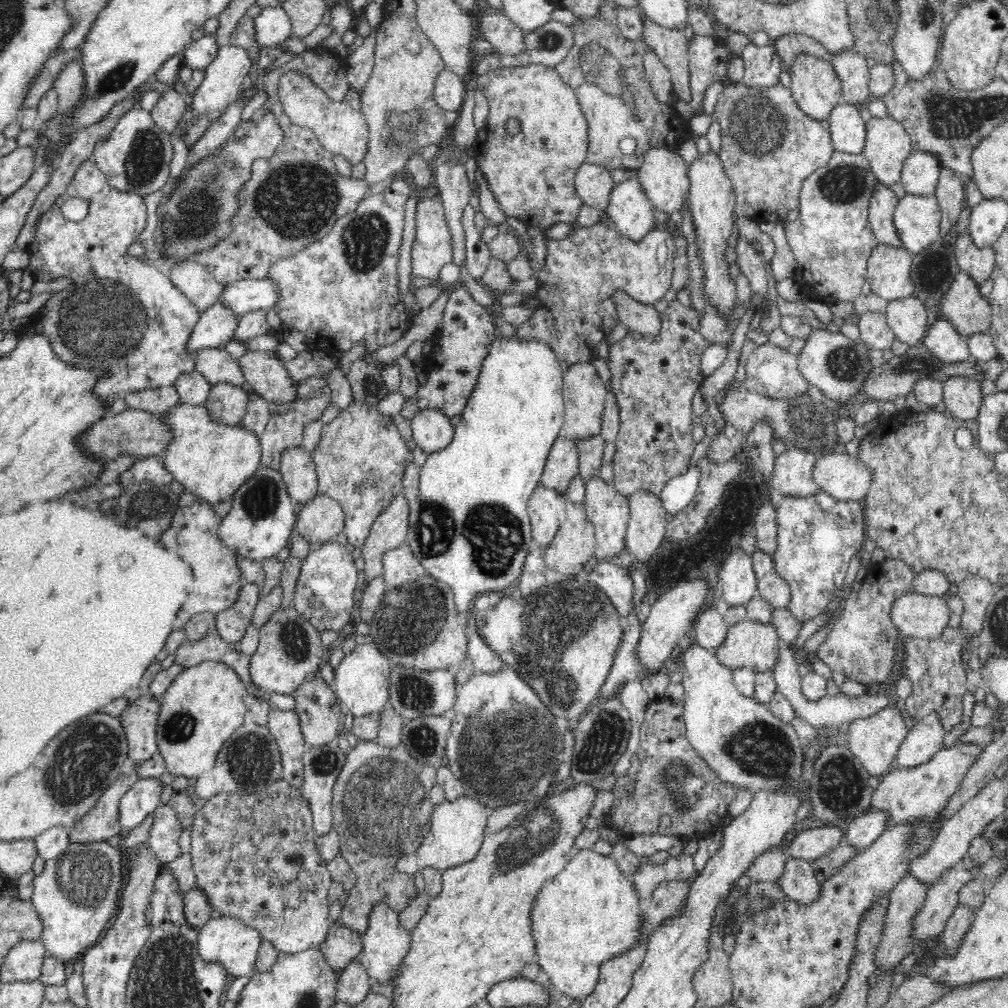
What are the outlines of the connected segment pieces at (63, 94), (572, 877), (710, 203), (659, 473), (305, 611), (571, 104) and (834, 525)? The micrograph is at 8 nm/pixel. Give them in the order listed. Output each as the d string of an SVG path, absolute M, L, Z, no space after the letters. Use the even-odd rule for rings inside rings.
M76 58L70 59L59 70L52 89L58 96L60 112L70 112L80 102L82 96L84 75L81 72L81 63Z
M593 848L575 851L570 861L538 891L530 907L529 931L533 936L536 962L550 982L555 994L566 994L581 1000L596 986L599 964L608 957L631 947L637 937L643 901L634 892L630 878L618 869L617 860L602 856Z
M708 150L706 154L698 154L692 160L692 164L687 167L688 203L696 226L700 253L704 257L706 293L710 297L710 306L716 305L723 315L731 309L736 300L736 282L727 278L728 264L723 259L724 249L728 246L727 241L731 235L730 231L735 224L733 220L735 190L726 169L724 169L721 157L714 150Z
M676 299L666 304L659 317L660 328L655 335L643 335L628 328L624 338L610 344L606 358L610 370L610 392L619 408L619 431L614 440L616 450L612 460L613 485L626 497L639 488L660 496L669 478L687 472L696 445L692 440L695 416L692 415L691 401L705 378L701 356L708 344L699 331L700 315Z
M330 542L313 547L310 554L301 561L300 576L296 580L293 606L300 611L319 633L333 630L340 634L350 622L352 608L355 605L358 570L354 558L344 545Z
M538 63L496 68L477 77L476 86L488 100L490 110L486 126L477 130L474 144L484 146L486 152L476 154L475 159L504 213L545 230L559 222L576 227L576 218L584 202L575 189L573 178L576 169L587 159L588 132L583 107L574 90L561 80L555 67ZM509 119L520 122L519 133L514 138L504 129Z
M820 490L807 497L782 495L774 514L776 552L770 556L776 575L788 585L789 612L800 622L806 622L824 612L836 590L844 584L852 558L864 549L863 505L859 501L836 499Z

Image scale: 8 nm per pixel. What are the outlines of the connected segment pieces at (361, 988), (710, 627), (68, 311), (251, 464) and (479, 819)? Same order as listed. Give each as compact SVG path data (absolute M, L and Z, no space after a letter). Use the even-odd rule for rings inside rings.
M353 960L337 973L337 998L336 1000L355 1005L370 992L370 976L364 965L358 960Z
M712 603L700 610L693 625L696 641L710 651L724 641L729 628L724 622L724 615Z
M89 158L80 165L78 172L76 172L74 178L72 178L72 182L70 182L67 189L57 198L55 204L47 212L44 212L44 215L40 218L35 232L34 242L30 244L29 250L27 251L28 254L30 254L29 268L36 281L54 282L59 276L64 276L72 280L72 285L67 288L60 288L60 292L50 292L48 300L35 312L35 315L32 316L32 320L27 320L23 336L46 336L49 339L50 349L52 349L52 353L58 357L58 360L61 360L64 364L72 368L85 368L89 371L96 371L96 380L89 392L91 392L93 398L98 400L110 400L115 396L122 397L128 393L172 385L182 371L194 371L193 364L196 356L188 355L185 346L192 332L192 327L197 323L201 315L200 311L183 292L178 291L177 288L173 286L169 281L169 276L164 275L164 272L160 272L160 268L156 268L155 262L144 258L144 256L132 256L132 252L128 252L128 246L138 240L138 236L142 234L142 230L146 228L146 224L148 224L147 206L142 201L142 197L132 193L116 191L114 187L108 184L106 177L96 166L94 160ZM72 197L84 199L89 204L88 215L86 218L78 220L78 222L72 222L72 220L64 218L61 211L65 202Z
M180 402L158 415L159 422L169 432L169 439L159 455L160 461L186 492L194 493L210 504L229 500L234 491L258 470L259 439L241 425L234 428L218 426L210 420L203 405Z
M457 796L454 800L444 800L432 805L432 816L429 828L422 835L421 844L407 854L397 859L396 868L399 871L416 874L422 868L432 865L444 870L469 860L472 860L483 842L486 834L485 826L490 809L472 797Z

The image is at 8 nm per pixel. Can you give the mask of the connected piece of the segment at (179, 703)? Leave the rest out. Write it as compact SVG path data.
M203 660L198 664L182 668L180 674L172 680L172 684L164 692L156 723L157 745L166 762L166 771L173 776L190 778L199 777L214 766L223 744L248 719L244 702L247 688L239 674L220 661Z

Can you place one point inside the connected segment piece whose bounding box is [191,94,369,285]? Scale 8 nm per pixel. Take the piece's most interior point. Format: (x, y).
(292, 198)

